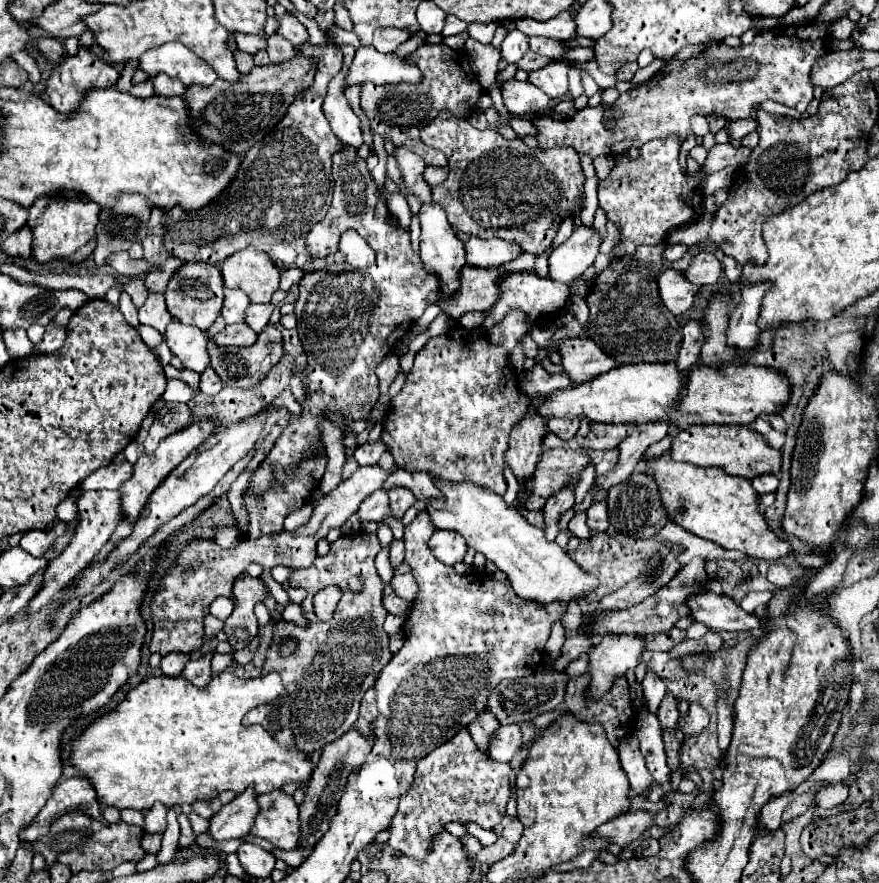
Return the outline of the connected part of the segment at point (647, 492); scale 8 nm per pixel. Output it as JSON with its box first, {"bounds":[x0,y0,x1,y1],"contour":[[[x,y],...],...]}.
{"bounds":[606,472,666,538],"contour":[[[642,472],[632,474],[626,482],[614,486],[608,492],[606,502],[608,502],[610,524],[620,534],[628,534],[628,536],[634,536],[634,538],[652,538],[666,524],[666,514],[664,514],[664,508],[662,508],[662,502],[660,502],[658,486],[650,476],[646,476]]]}

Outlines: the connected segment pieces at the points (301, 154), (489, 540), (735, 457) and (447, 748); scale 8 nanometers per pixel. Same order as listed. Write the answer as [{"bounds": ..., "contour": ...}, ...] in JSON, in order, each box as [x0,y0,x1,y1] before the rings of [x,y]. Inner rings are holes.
[{"bounds":[162,40,375,272],"contour":[[[330,40],[330,46],[304,42],[300,54],[316,60],[314,84],[290,104],[286,116],[272,132],[244,154],[234,180],[204,210],[186,212],[174,206],[166,212],[162,242],[170,256],[182,262],[208,262],[218,266],[234,252],[254,246],[268,254],[278,268],[300,268],[304,272],[320,270],[333,262],[347,262],[357,268],[375,263],[375,252],[355,230],[341,235],[338,250],[330,258],[316,260],[306,254],[304,238],[326,216],[328,204],[332,202],[332,156],[344,148],[322,114],[328,82],[342,70],[342,52]]]},{"bounds":[424,478,598,604],"contour":[[[434,478],[434,482],[444,496],[444,500],[428,498],[426,502],[424,510],[434,526],[462,534],[470,548],[484,554],[486,560],[494,562],[508,576],[518,596],[538,600],[540,604],[550,604],[554,600],[568,604],[570,600],[584,598],[586,592],[598,586],[592,574],[580,570],[556,542],[548,542],[540,528],[528,524],[520,510],[508,506],[498,494],[470,482],[448,482],[444,478]]]},{"bounds":[672,424,782,478],"contour":[[[696,424],[680,430],[672,442],[672,458],[680,462],[692,462],[698,466],[722,466],[728,474],[748,478],[760,474],[778,474],[782,454],[766,444],[766,440],[748,426],[716,426],[716,424]]]},{"bounds":[388,730,510,860],"contour":[[[458,730],[446,744],[432,750],[418,762],[416,778],[408,792],[400,796],[400,806],[390,824],[388,844],[408,858],[424,860],[430,852],[430,840],[444,830],[448,822],[474,822],[492,830],[506,814],[510,800],[510,764],[494,762],[478,750],[468,730]]]}]

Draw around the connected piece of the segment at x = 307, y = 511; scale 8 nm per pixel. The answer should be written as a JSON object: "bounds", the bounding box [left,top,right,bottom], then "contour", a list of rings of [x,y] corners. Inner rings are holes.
{"bounds":[284,504,312,532],"contour":[[[310,504],[302,506],[300,510],[294,510],[294,512],[286,518],[286,522],[284,522],[284,530],[294,532],[298,526],[306,524],[306,522],[310,520],[310,516],[312,516],[312,506],[310,506]]]}

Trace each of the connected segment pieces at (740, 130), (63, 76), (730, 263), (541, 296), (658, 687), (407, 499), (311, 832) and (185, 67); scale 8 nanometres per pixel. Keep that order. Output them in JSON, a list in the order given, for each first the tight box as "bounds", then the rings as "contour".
[{"bounds":[724,118,756,142],"contour":[[[744,118],[744,120],[730,120],[724,128],[728,130],[728,136],[730,136],[730,142],[734,140],[742,140],[746,134],[754,132],[756,130],[756,120],[754,118]]]},{"bounds":[44,44,120,114],"contour":[[[92,44],[92,46],[80,46],[78,48],[78,54],[76,56],[66,56],[62,64],[58,64],[50,78],[46,80],[46,88],[44,88],[44,94],[48,96],[48,104],[66,114],[66,112],[72,112],[80,100],[84,98],[84,94],[88,90],[94,90],[94,88],[112,88],[116,84],[116,80],[120,78],[118,70],[110,64],[104,64],[102,62],[102,48],[98,44]]]},{"bounds":[722,256,742,280],"contour":[[[724,256],[722,258],[722,268],[724,268],[724,276],[728,278],[728,280],[732,280],[732,278],[740,278],[740,272],[742,272],[742,266],[740,266],[740,262],[736,262],[736,260],[732,260],[730,256]]]},{"bounds":[482,272,570,330],"contour":[[[514,272],[514,274],[508,274],[504,278],[504,282],[500,284],[500,298],[498,298],[496,306],[490,310],[490,316],[486,316],[482,328],[490,330],[496,322],[500,322],[506,316],[508,308],[524,310],[528,314],[528,318],[530,318],[530,324],[540,324],[540,322],[546,320],[544,316],[550,316],[556,310],[564,308],[566,302],[568,302],[568,296],[570,296],[570,290],[562,282],[552,282],[548,278],[538,278],[532,272]]]},{"bounds":[642,670,666,712],"contour":[[[646,670],[646,676],[642,680],[642,690],[644,690],[644,700],[648,704],[648,710],[658,712],[658,706],[666,694],[664,682],[660,682],[660,678],[656,678],[656,674],[652,674],[652,670]]]},{"bounds":[388,488,416,520],"contour":[[[394,488],[394,490],[388,492],[388,496],[390,496],[390,514],[398,520],[416,502],[416,496],[408,488]]]},{"bounds":[296,730,372,850],"contour":[[[348,730],[344,734],[344,738],[338,738],[332,744],[324,746],[324,750],[320,754],[320,760],[318,760],[314,772],[312,772],[312,780],[306,788],[306,798],[298,806],[300,808],[300,826],[302,826],[300,846],[296,846],[298,850],[312,850],[316,846],[316,842],[324,836],[324,832],[330,826],[330,820],[336,814],[338,800],[344,794],[348,774],[352,770],[356,770],[366,760],[370,746],[372,746],[372,742],[368,742],[358,730]]]},{"bounds":[139,44,218,86],"contour":[[[163,44],[148,50],[140,57],[139,67],[149,79],[164,73],[178,78],[184,86],[210,86],[218,78],[206,62],[196,58],[196,54],[182,44]]]}]

